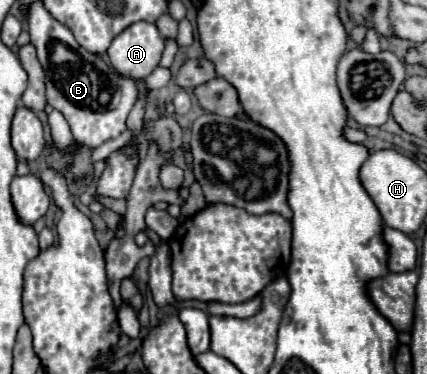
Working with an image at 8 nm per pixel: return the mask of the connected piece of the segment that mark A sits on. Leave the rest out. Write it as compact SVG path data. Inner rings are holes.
M148 22L130 24L116 36L108 48L110 64L122 74L136 80L146 78L160 62L164 38L158 28Z

